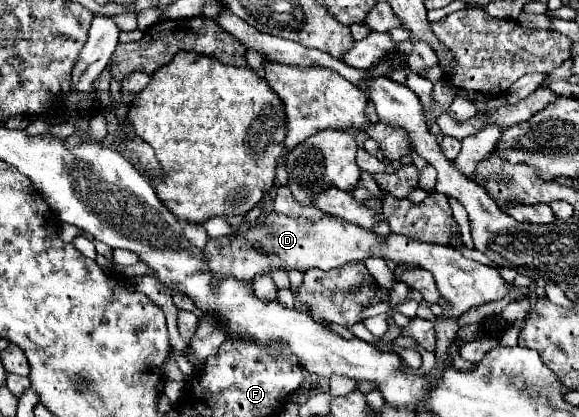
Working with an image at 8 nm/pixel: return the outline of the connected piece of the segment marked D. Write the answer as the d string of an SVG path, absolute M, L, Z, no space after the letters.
M269 211L265 213L265 219L261 225L249 227L249 231L245 233L235 233L231 241L229 237L209 239L201 251L203 251L205 263L213 271L213 277L215 277L213 285L217 285L217 281L223 281L225 277L233 277L237 281L245 281L247 285L251 285L257 275L265 275L271 269L281 269L281 271L295 269L301 273L309 269L329 271L351 261L365 261L367 257L387 257L395 263L407 263L407 265L417 265L421 269L427 269L429 273L433 273L435 285L441 297L447 301L447 309L435 321L437 365L429 373L441 373L441 369L447 369L445 363L449 359L449 347L453 345L459 331L457 319L475 305L503 299L511 289L511 285L501 279L495 267L465 259L457 249L449 245L425 243L425 241L417 241L397 233L389 233L387 237L381 237L371 229L361 229L359 225L353 225L345 219L331 217L331 215L321 217L317 221L309 221L305 217L287 217L287 215Z

